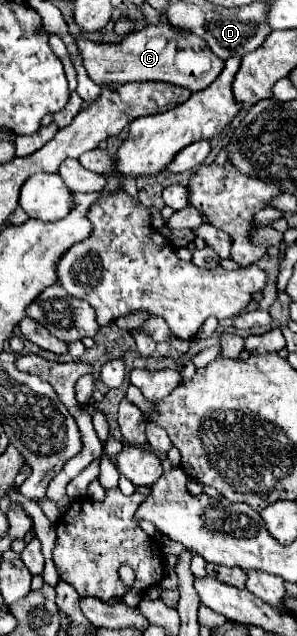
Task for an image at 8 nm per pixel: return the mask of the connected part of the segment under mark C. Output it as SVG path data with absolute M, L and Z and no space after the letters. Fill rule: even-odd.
M170 24L146 26L130 34L120 44L94 44L90 40L76 40L88 76L100 86L126 82L170 82L188 88L190 92L210 86L224 68L224 62L218 60L218 56L214 56L206 44L198 42L202 42L202 38L194 34L172 36Z

